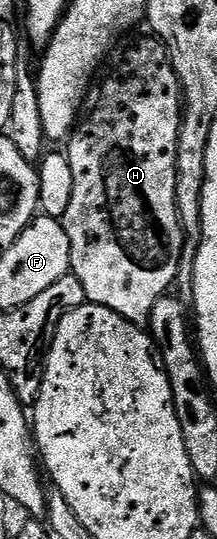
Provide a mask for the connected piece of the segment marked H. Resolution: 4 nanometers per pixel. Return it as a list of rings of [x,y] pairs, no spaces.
[[[149,38],[140,40],[127,53],[118,72],[103,81],[94,108],[85,112],[84,118],[70,133],[64,154],[72,169],[74,186],[67,212],[60,220],[62,228],[68,233],[71,272],[80,285],[84,285],[87,300],[104,305],[120,313],[120,317],[130,323],[139,325],[149,324],[156,301],[164,298],[175,286],[182,245],[176,205],[177,137],[182,121],[182,89],[166,48],[157,38]]]

